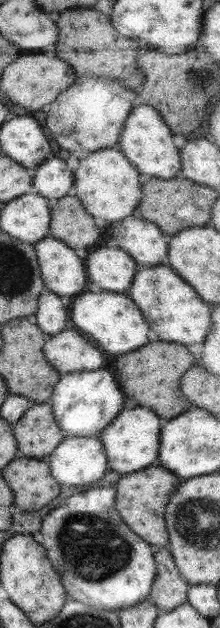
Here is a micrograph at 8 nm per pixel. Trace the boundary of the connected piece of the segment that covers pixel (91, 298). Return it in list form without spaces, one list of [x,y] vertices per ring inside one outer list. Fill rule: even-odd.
[[[83,293],[73,299],[69,317],[79,333],[111,355],[121,355],[147,343],[147,323],[143,321],[139,308],[131,303],[131,298],[125,293]]]

